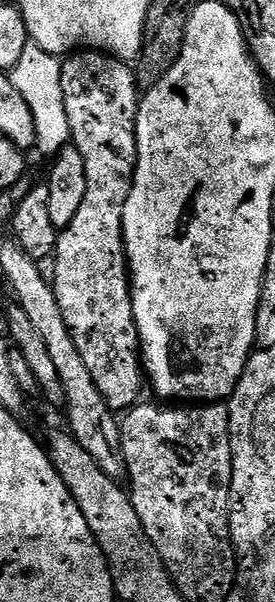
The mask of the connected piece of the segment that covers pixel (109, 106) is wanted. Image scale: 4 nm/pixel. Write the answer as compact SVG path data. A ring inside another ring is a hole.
M102 51L72 52L62 62L62 66L61 87L64 91L65 113L71 128L71 141L81 151L81 159L85 159L87 186L83 189L81 207L77 207L77 215L73 215L73 219L66 222L58 234L53 254L53 288L57 307L61 307L61 315L65 319L65 327L69 327L73 343L85 361L97 390L112 412L119 415L132 408L142 398L139 396L143 393L143 385L145 389L139 328L131 302L131 279L127 251L123 243L123 208L131 190L137 159L135 120L141 100L141 85L137 80L136 70L128 62Z

